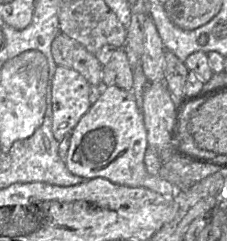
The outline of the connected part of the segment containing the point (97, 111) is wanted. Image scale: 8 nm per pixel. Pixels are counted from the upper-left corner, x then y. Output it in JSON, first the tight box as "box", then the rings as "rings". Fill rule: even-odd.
{"box":[65,86,175,196],"rings":[[[103,86],[97,101],[81,117],[71,132],[65,156],[68,170],[86,179],[104,178],[118,185],[144,187],[165,196],[175,196],[173,184],[148,173],[144,157],[148,148],[143,111],[138,108],[133,91]]]}

